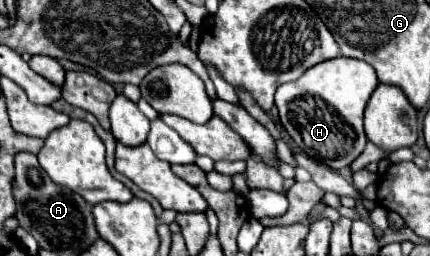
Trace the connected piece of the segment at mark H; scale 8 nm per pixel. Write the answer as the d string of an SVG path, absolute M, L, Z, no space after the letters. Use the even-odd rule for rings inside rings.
M337 57L307 69L297 81L285 83L275 93L279 119L291 139L315 161L331 169L349 167L365 149L363 109L379 85L371 65L359 59Z

